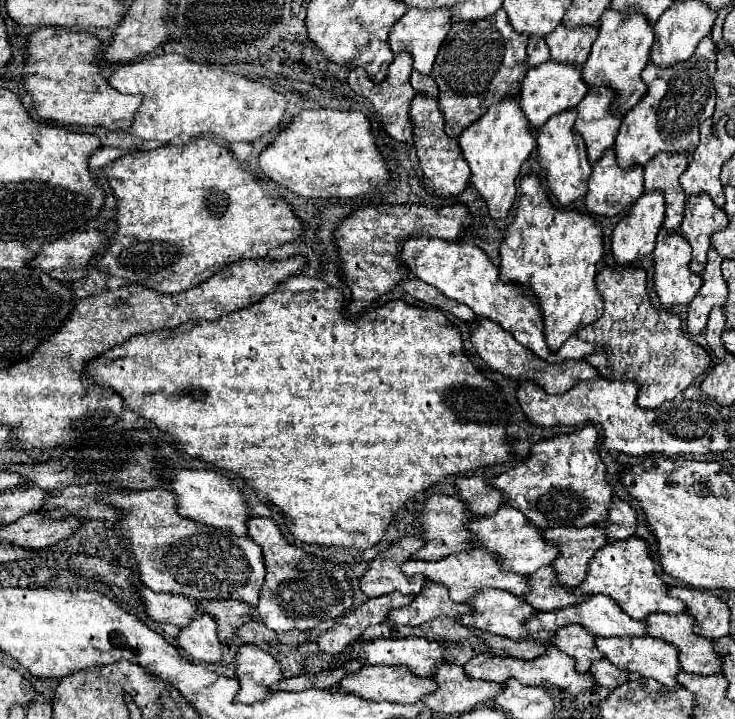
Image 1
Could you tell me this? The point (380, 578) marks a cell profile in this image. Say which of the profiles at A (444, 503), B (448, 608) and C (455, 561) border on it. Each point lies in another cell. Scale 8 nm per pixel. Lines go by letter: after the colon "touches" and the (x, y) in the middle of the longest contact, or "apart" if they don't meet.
A: touches (420, 547)
B: touches (423, 588)
C: touches (412, 575)

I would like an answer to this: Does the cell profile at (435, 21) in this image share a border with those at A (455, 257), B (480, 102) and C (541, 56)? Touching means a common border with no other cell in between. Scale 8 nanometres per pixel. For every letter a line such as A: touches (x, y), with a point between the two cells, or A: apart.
A: apart
B: touches (439, 48)
C: apart

